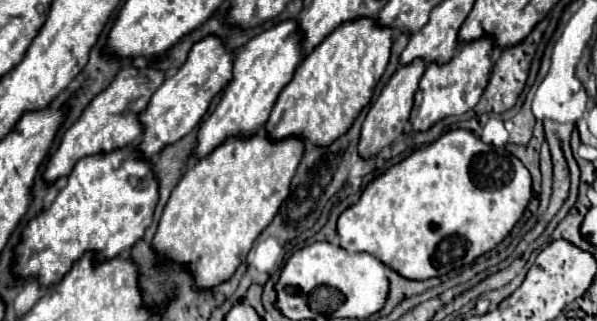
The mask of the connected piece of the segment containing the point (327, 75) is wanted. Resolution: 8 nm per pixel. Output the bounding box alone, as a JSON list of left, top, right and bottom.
[264,18,392,146]

